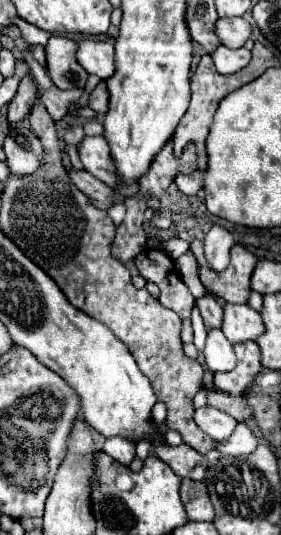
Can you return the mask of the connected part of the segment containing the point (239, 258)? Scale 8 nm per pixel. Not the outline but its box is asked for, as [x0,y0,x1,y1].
[190,240,258,304]

